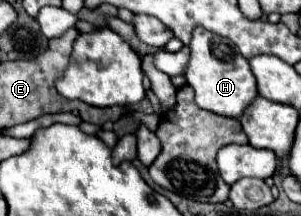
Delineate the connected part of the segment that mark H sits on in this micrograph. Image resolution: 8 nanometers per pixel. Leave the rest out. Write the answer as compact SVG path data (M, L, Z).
M203 27L193 29L193 37L189 43L189 63L185 67L187 85L195 91L195 103L211 113L219 113L225 117L239 117L241 111L257 97L255 75L249 67L249 61L237 51L229 39L215 35Z

